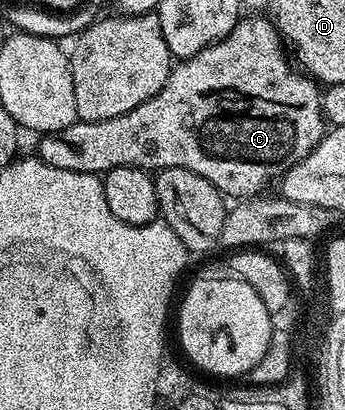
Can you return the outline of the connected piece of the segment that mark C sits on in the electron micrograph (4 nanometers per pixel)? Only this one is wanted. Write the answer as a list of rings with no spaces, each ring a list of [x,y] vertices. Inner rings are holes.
[[[262,17],[239,18],[228,37],[205,47],[191,59],[183,59],[171,66],[164,89],[148,101],[136,105],[136,109],[120,117],[87,123],[79,121],[68,125],[68,129],[63,131],[43,134],[39,138],[42,140],[38,143],[37,158],[48,165],[56,165],[56,169],[72,169],[93,175],[117,167],[140,167],[151,173],[166,167],[179,167],[200,173],[200,177],[207,179],[217,191],[231,200],[245,201],[261,196],[265,192],[262,190],[273,179],[274,182],[281,180],[288,169],[304,161],[304,157],[316,149],[328,130],[328,124],[322,110],[319,84],[288,58],[277,26],[269,18],[258,18]]]

